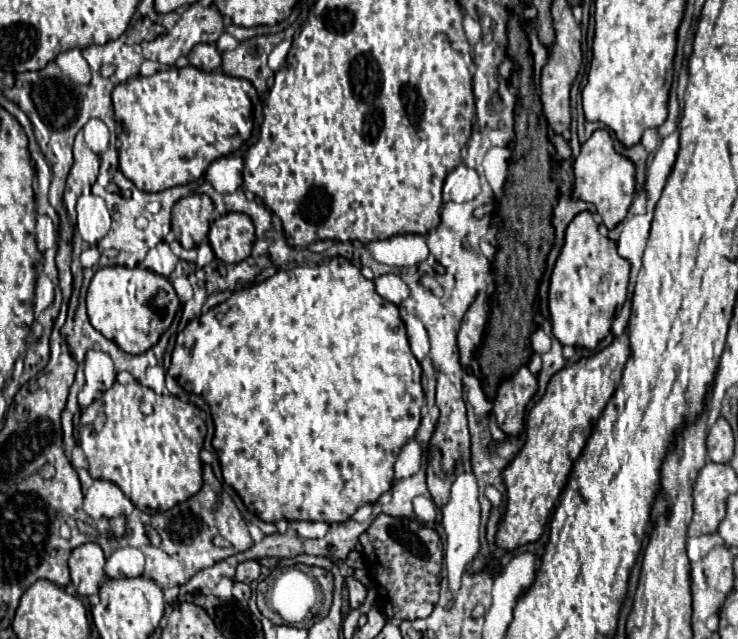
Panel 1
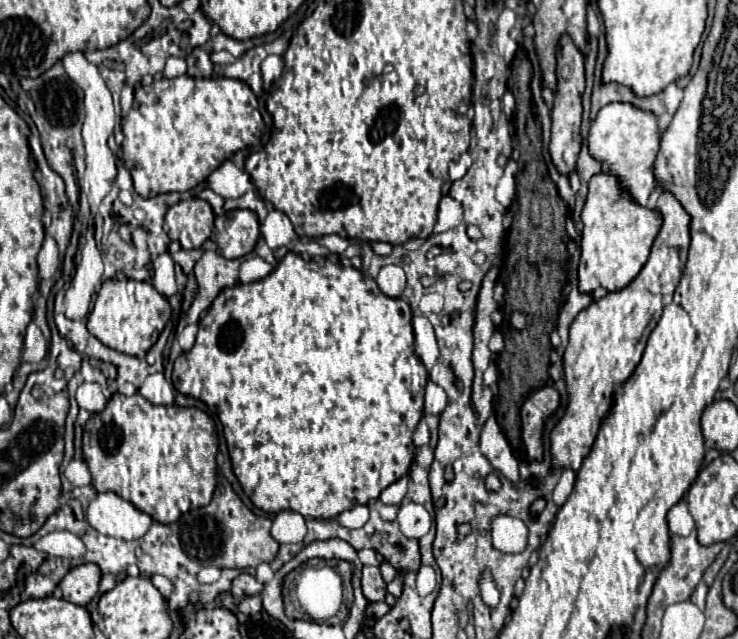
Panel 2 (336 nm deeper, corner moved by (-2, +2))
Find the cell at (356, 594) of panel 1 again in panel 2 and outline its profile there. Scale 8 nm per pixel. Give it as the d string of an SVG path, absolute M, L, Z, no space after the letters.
M364 566L362 568L362 594L368 602L378 602L384 600L386 594L386 584L380 576L378 566Z

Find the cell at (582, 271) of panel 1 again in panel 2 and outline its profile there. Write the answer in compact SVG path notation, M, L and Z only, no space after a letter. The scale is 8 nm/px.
M608 172L592 176L586 204L582 210L582 254L578 264L578 290L590 294L596 288L616 292L626 288L642 270L650 256L652 242L660 230L660 214L642 208L628 200L618 188L618 182Z

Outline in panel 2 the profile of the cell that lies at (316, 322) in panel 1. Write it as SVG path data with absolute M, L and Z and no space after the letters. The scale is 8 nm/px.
M288 252L288 254L282 258L282 262L280 262L266 278L262 278L262 280L258 280L258 282L250 282L250 284L238 284L238 286L234 286L234 288L230 288L230 290L222 290L222 294L218 294L218 298L212 302L208 314L200 320L200 330L198 330L198 334L196 334L196 342L194 342L192 350L188 350L186 354L182 354L182 356L176 360L176 364L174 364L174 374L172 374L172 382L174 382L176 390L180 390L182 394L192 396L192 398L198 398L198 400L202 400L209 408L216 408L216 410L218 410L218 418L220 418L220 422L222 422L222 426L224 426L224 438L226 438L226 442L228 442L228 452L230 452L230 458L232 458L232 470L234 470L238 482L242 484L242 490L246 492L246 496L252 500L252 504L254 504L256 508L260 508L260 510L264 510L264 512L268 512L268 514L276 514L276 512L280 512L280 510L294 510L294 512L298 512L298 514L302 514L304 518L310 516L310 518L320 518L320 520L332 520L332 518L336 518L340 512L350 510L354 504L368 504L370 500L376 500L384 488L388 488L390 484L394 484L396 480L400 480L402 476L408 474L410 462L412 462L412 458L414 458L412 432L414 432L416 424L420 422L420 418L422 418L422 414L424 414L424 386L426 386L426 382L428 382L428 372L426 372L424 364L420 362L420 358L418 358L416 352L414 352L412 310L410 310L408 302L404 302L402 298L386 298L386 296L378 290L374 278L372 278L372 286L370 286L366 274L360 272L360 270L356 270L354 266L350 266L350 264L344 262L344 260L336 260L336 258L312 258L312 260L304 260L302 256L298 256L298 254L294 254L294 252Z

